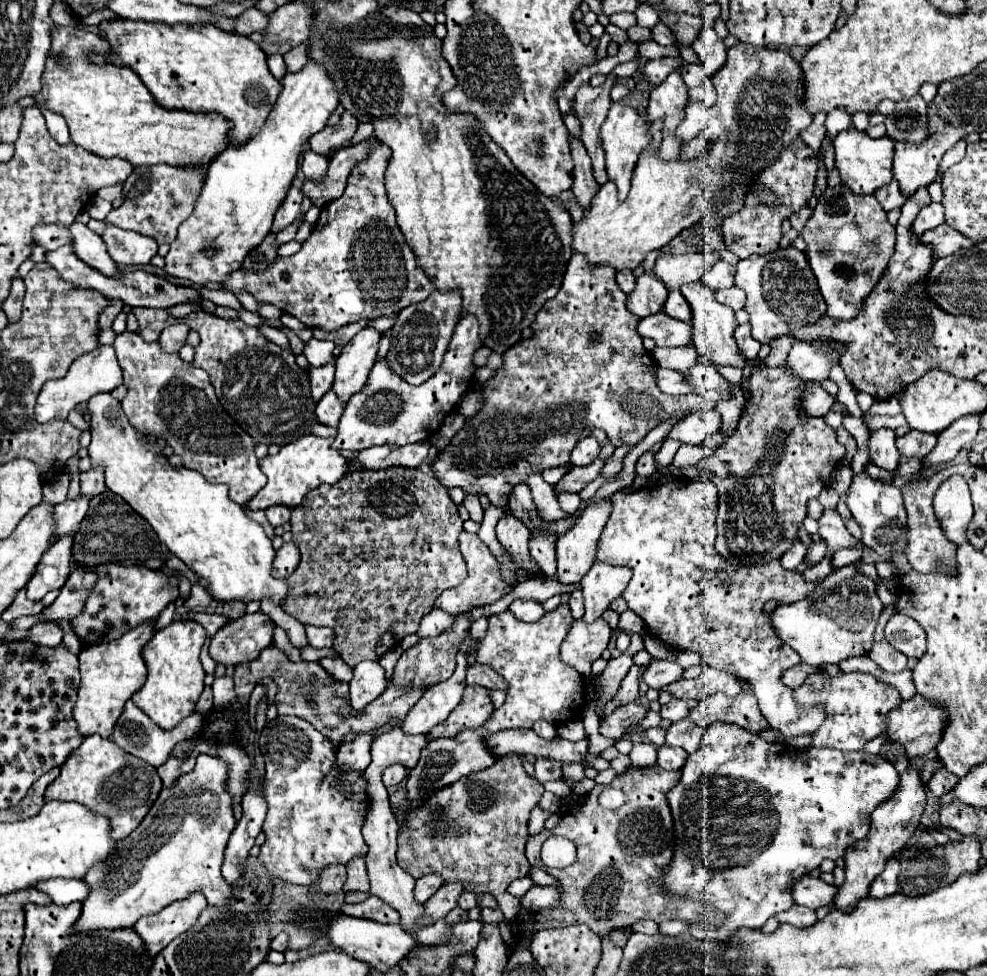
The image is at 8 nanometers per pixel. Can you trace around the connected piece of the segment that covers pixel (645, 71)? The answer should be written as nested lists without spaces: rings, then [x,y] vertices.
[[[658,58],[658,60],[648,60],[642,66],[642,80],[652,82],[652,84],[662,84],[662,80],[666,80],[666,76],[670,72],[674,72],[674,68],[682,68],[686,62],[682,58]]]

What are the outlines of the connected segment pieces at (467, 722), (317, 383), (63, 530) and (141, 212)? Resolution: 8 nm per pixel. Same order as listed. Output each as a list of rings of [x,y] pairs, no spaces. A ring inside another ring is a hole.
[[[467,685],[462,694],[462,704],[458,704],[458,708],[454,708],[454,712],[442,724],[430,730],[426,738],[428,740],[450,738],[450,736],[456,736],[460,730],[480,728],[490,718],[490,712],[494,712],[490,692],[482,686]]]
[[[320,366],[320,368],[310,368],[310,392],[314,396],[314,402],[318,402],[334,382],[334,366]]]
[[[78,496],[76,500],[66,500],[64,504],[54,506],[54,540],[58,540],[64,534],[70,534],[78,528],[78,524],[84,520],[86,510],[88,510],[90,498]]]
[[[168,164],[158,166],[136,166],[134,168],[136,180],[144,182],[146,192],[136,196],[134,200],[124,200],[124,204],[116,210],[110,210],[106,220],[124,230],[134,230],[154,238],[158,244],[170,244],[176,240],[176,230],[182,220],[186,220],[196,204],[200,188],[204,184],[204,174],[194,168],[172,168]]]

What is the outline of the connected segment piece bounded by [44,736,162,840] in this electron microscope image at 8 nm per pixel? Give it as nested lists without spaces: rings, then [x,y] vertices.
[[[86,736],[80,748],[76,748],[62,764],[60,776],[46,788],[44,800],[78,802],[92,812],[98,812],[98,816],[106,816],[110,820],[110,836],[114,836],[114,840],[122,840],[138,828],[160,790],[162,780],[154,766],[132,754],[126,754],[108,738],[104,740],[100,736]]]

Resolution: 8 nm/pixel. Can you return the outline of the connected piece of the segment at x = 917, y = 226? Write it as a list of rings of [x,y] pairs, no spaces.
[[[932,202],[932,204],[928,204],[926,208],[922,208],[920,214],[916,216],[916,220],[914,220],[914,224],[912,224],[912,232],[914,232],[916,236],[922,236],[924,232],[940,226],[942,222],[944,222],[944,208],[942,208],[942,204]]]

